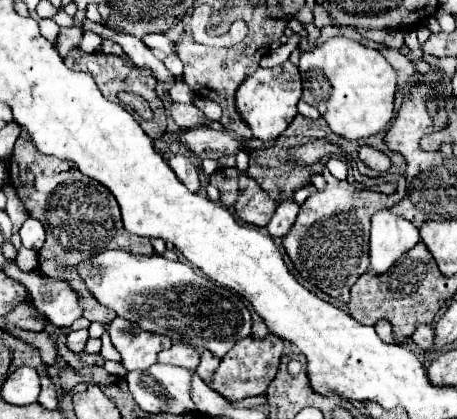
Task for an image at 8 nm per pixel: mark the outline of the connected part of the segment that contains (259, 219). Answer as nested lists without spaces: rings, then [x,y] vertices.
[[[244,174],[244,187],[240,186],[234,210],[242,222],[254,226],[266,226],[270,214],[276,210],[276,204],[253,179],[246,178],[248,176]]]

